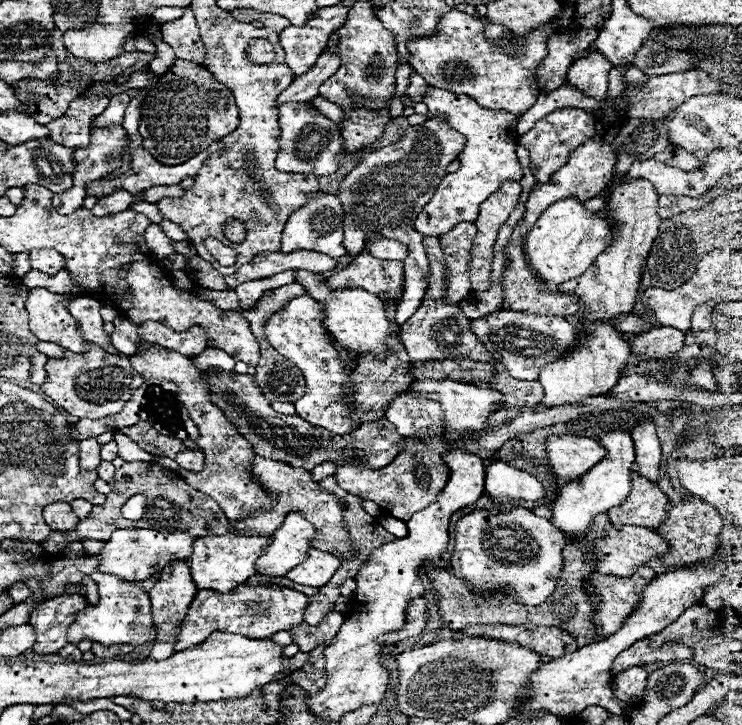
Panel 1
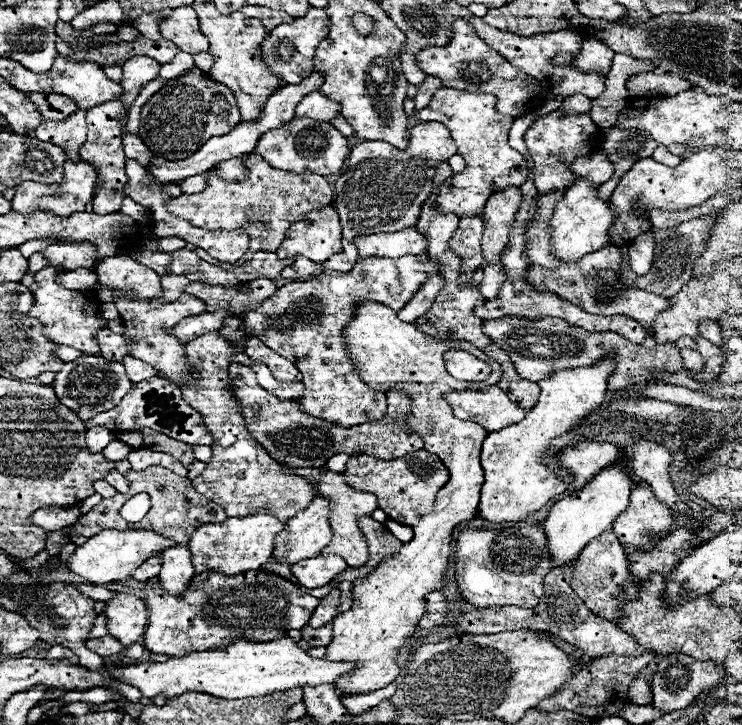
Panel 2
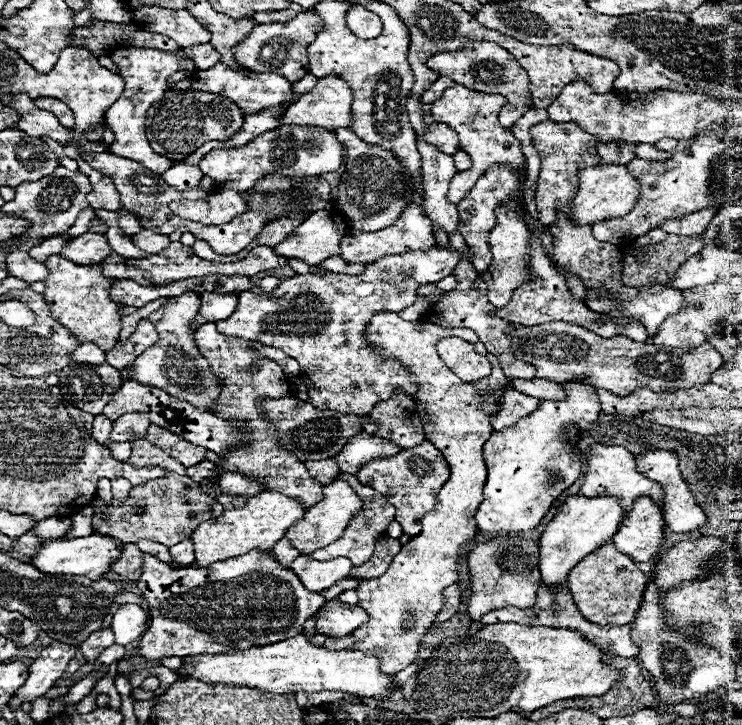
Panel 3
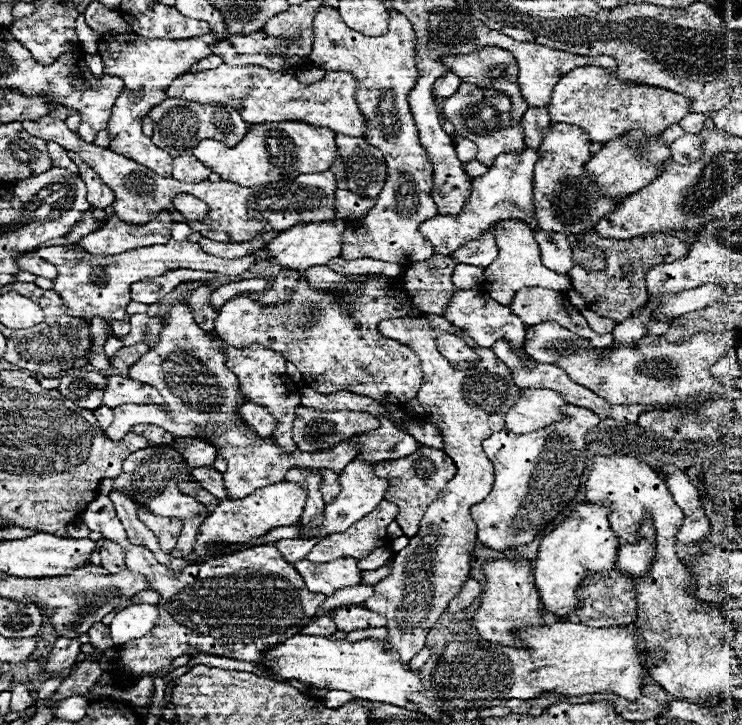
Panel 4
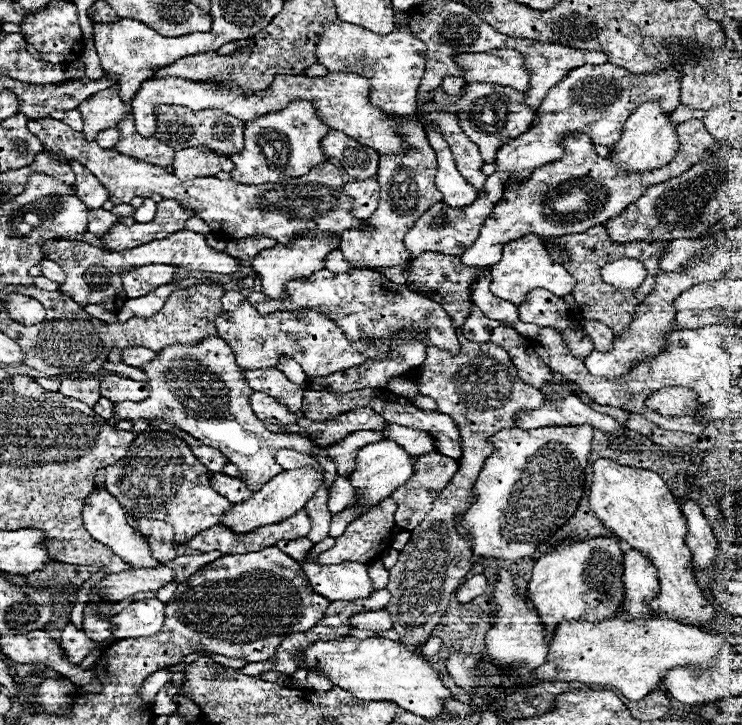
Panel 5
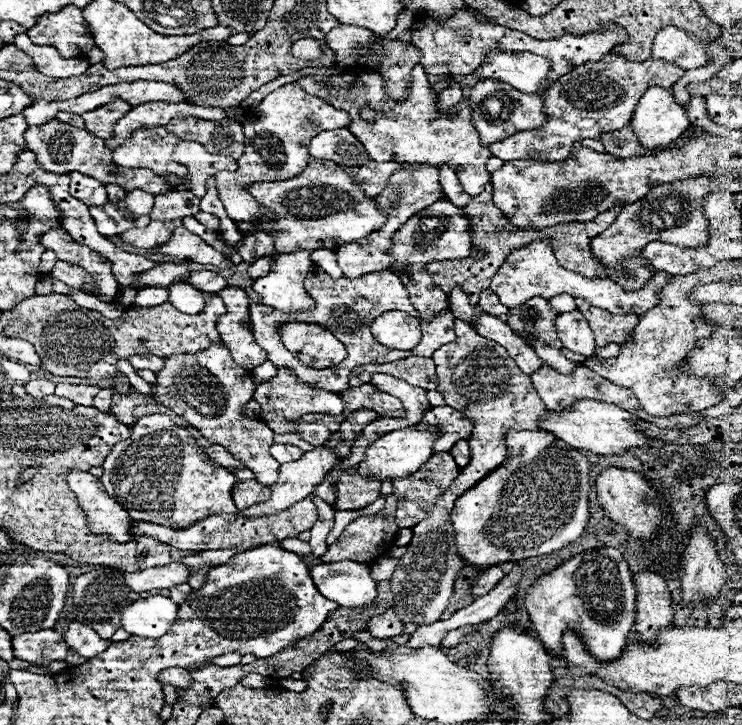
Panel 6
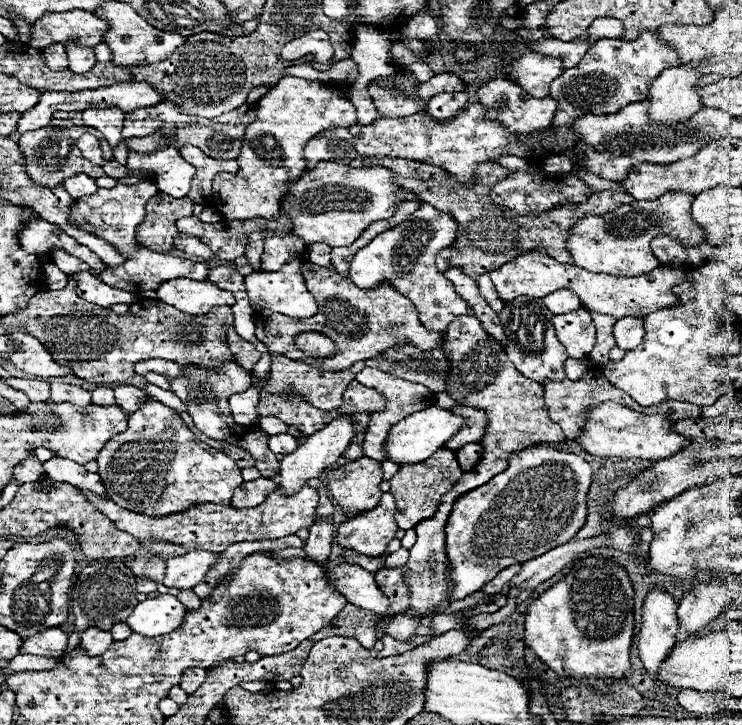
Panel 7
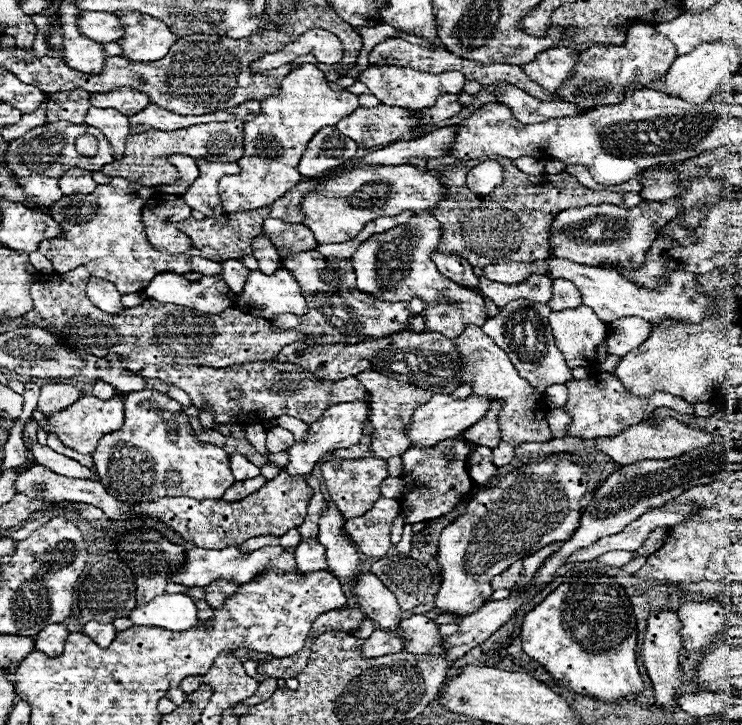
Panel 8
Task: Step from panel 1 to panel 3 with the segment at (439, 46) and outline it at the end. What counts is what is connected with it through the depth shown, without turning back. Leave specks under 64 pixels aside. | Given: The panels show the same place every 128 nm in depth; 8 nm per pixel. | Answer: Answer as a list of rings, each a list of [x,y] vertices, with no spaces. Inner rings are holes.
[[[476,42],[458,52],[442,52],[442,54],[430,56],[426,60],[426,64],[432,70],[438,70],[440,76],[452,78],[456,84],[464,84],[478,92],[496,92],[496,94],[506,96],[506,106],[500,112],[500,122],[504,128],[512,128],[516,124],[516,120],[532,108],[528,76],[526,76],[524,68],[516,62],[516,58],[508,50],[500,48],[494,42]]]

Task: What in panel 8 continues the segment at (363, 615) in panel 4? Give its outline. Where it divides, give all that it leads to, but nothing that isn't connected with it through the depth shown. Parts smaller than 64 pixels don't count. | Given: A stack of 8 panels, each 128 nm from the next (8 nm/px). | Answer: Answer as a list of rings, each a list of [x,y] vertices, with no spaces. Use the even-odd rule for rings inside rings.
[[[414,614],[406,618],[400,626],[408,638],[406,650],[410,654],[434,654],[434,656],[446,656],[444,648],[444,636],[438,632],[438,624],[434,620],[426,618],[424,614]]]

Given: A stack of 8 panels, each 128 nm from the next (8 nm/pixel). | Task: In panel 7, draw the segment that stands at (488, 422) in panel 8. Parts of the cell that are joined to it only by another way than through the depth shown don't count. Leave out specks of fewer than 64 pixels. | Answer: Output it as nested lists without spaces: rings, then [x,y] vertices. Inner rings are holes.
[[[458,406],[454,408],[458,414],[464,414],[464,418],[468,418],[468,422],[464,422],[464,426],[460,428],[458,434],[454,434],[444,446],[450,450],[458,450],[464,444],[472,444],[472,442],[480,442],[486,434],[486,426],[488,426],[488,418],[486,412],[476,410],[476,408],[468,408],[468,406]]]

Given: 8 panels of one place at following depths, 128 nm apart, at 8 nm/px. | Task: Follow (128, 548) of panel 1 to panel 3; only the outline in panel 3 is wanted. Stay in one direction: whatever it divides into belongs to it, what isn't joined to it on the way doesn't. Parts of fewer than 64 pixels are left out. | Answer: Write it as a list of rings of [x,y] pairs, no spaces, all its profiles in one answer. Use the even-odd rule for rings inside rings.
[[[90,534],[84,538],[48,538],[40,544],[40,548],[32,554],[30,564],[46,574],[74,574],[74,576],[86,576],[86,578],[100,578],[110,570],[110,564],[120,556],[120,546],[116,538],[104,538],[98,534]]]

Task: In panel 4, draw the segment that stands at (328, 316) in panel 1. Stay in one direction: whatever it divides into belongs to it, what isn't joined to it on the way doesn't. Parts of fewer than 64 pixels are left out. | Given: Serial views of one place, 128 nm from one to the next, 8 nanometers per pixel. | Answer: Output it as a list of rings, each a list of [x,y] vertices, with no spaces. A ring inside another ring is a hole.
[[[426,314],[419,317],[400,317],[382,320],[378,330],[386,338],[394,338],[416,352],[422,362],[422,384],[418,400],[424,406],[424,418],[440,426],[444,434],[444,452],[456,464],[456,476],[446,484],[440,496],[428,506],[420,530],[410,544],[394,556],[388,578],[374,586],[374,596],[364,602],[372,612],[388,618],[388,642],[396,646],[400,662],[410,662],[426,642],[428,632],[448,608],[448,602],[458,594],[470,574],[470,554],[476,546],[476,524],[470,518],[470,506],[482,502],[492,488],[492,462],[482,450],[482,440],[498,430],[504,430],[506,412],[522,394],[512,380],[510,368],[494,354],[492,348],[474,348],[480,362],[468,370],[456,370],[436,350],[436,337],[443,333],[461,335],[463,330],[443,316]]]

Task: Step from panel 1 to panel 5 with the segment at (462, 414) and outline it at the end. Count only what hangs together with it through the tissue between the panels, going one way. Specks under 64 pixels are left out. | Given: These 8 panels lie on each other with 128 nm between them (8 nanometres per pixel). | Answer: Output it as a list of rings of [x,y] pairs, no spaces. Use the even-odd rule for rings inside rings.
[[[570,394],[560,402],[552,402],[546,398],[542,408],[526,410],[518,418],[518,426],[524,430],[544,428],[544,426],[582,426],[582,424],[588,424],[594,430],[608,434],[616,434],[624,428],[624,424],[620,424],[608,414],[596,412],[574,394]]]

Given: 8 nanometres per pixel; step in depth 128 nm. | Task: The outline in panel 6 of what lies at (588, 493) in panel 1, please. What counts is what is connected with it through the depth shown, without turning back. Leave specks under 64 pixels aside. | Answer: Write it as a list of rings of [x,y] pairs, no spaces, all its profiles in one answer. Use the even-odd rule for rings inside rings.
[[[592,548],[592,550],[576,554],[574,558],[570,558],[556,570],[552,570],[550,574],[540,576],[528,588],[524,606],[530,614],[530,628],[536,634],[536,638],[542,642],[542,646],[546,648],[548,654],[562,658],[562,634],[566,628],[570,628],[578,634],[578,638],[582,640],[586,650],[596,660],[612,662],[622,656],[622,652],[628,644],[630,632],[634,628],[634,618],[636,618],[634,602],[636,602],[636,588],[634,588],[634,580],[632,580],[628,562],[622,558],[622,554],[616,548]]]

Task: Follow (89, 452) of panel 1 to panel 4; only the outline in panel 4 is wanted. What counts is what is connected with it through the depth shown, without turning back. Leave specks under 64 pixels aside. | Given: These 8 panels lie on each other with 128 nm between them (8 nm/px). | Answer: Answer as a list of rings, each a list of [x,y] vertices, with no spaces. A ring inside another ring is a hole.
[[[108,406],[96,408],[96,410],[94,410],[94,416],[96,416],[96,420],[100,422],[100,428],[102,428],[102,430],[106,430],[106,428],[112,424],[112,410],[110,410]]]

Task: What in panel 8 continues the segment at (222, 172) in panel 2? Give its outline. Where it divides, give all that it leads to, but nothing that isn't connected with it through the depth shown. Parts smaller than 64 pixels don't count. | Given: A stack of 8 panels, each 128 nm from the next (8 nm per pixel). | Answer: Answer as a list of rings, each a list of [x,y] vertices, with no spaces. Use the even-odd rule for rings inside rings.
[[[302,64],[292,70],[282,80],[280,92],[262,100],[260,114],[244,126],[244,156],[238,160],[240,174],[224,176],[218,182],[224,212],[264,208],[288,192],[302,178],[296,166],[314,134],[324,126],[336,126],[356,108],[360,108],[358,96],[346,90],[332,90],[326,74],[314,64]]]

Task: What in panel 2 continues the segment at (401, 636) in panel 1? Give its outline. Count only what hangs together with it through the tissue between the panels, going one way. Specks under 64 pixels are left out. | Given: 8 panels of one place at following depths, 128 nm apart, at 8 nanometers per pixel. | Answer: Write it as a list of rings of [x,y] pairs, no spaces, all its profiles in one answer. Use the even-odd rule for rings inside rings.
[[[442,592],[428,594],[428,614],[420,620],[420,628],[442,626],[448,614],[448,600]]]

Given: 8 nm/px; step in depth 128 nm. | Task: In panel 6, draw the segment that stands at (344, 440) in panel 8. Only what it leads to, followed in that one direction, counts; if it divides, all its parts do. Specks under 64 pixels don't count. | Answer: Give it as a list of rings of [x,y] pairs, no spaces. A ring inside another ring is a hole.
[[[316,446],[314,450],[304,452],[302,458],[292,460],[292,462],[286,462],[286,464],[280,466],[278,482],[270,486],[270,488],[272,488],[270,500],[266,500],[266,502],[262,502],[262,504],[256,504],[256,506],[252,506],[252,508],[240,512],[240,514],[248,514],[248,516],[252,516],[252,514],[276,514],[276,510],[286,510],[288,506],[292,506],[292,502],[298,502],[300,498],[312,494],[314,486],[324,480],[324,476],[336,466],[336,462],[338,462],[336,452],[330,450],[330,448],[326,448],[326,446]]]

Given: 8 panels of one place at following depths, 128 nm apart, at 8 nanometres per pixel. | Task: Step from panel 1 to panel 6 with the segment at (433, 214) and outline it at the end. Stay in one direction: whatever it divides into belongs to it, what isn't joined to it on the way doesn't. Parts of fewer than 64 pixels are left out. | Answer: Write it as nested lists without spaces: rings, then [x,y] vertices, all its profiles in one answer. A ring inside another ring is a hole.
[[[482,80],[478,82],[470,92],[472,102],[472,120],[476,124],[476,130],[480,130],[480,140],[484,146],[490,146],[492,142],[498,142],[500,138],[508,138],[516,132],[534,130],[540,128],[546,122],[544,114],[544,100],[538,94],[522,94],[520,90],[514,90],[506,82],[496,80]]]

